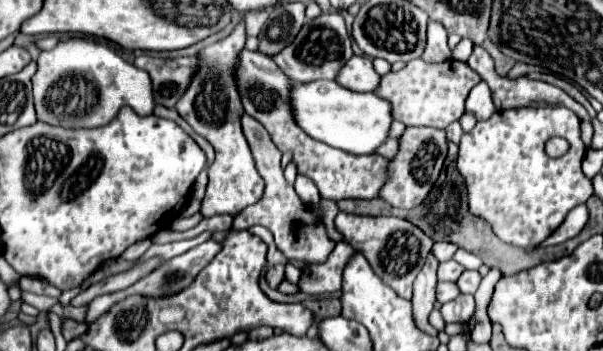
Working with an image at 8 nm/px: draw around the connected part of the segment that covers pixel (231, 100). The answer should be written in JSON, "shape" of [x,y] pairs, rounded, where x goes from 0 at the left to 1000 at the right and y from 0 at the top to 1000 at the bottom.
{"shape":[[[396,68],[376,108],[337,137],[330,154],[333,194],[290,302],[297,330],[357,422],[357,462],[347,479],[347,524],[333,575],[333,610],[340,621],[360,610],[396,610],[396,598],[430,575],[430,558],[436,558],[436,507],[430,507],[430,484],[423,484],[423,456],[416,450],[410,393],[400,370],[396,342],[403,302],[386,222],[386,194],[403,131],[406,74]]]}

